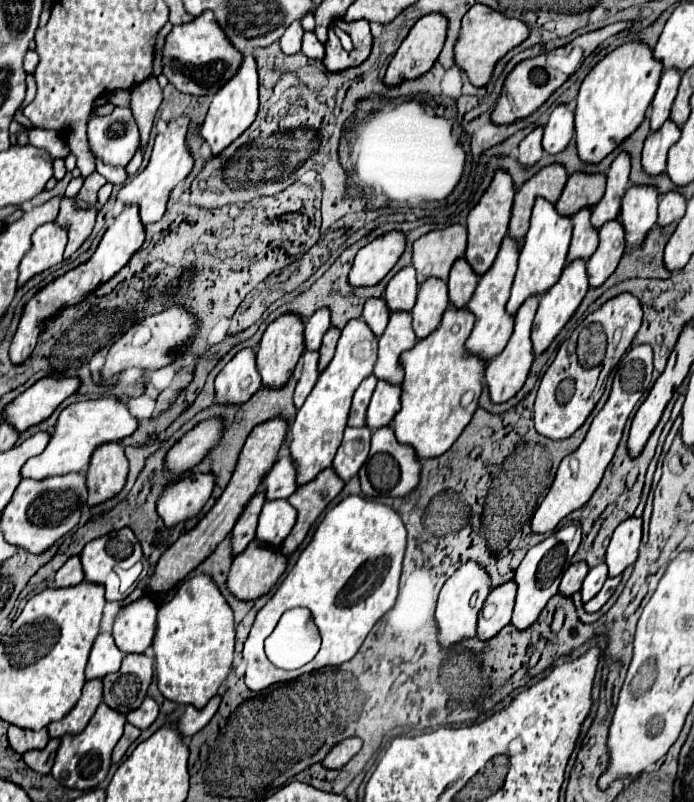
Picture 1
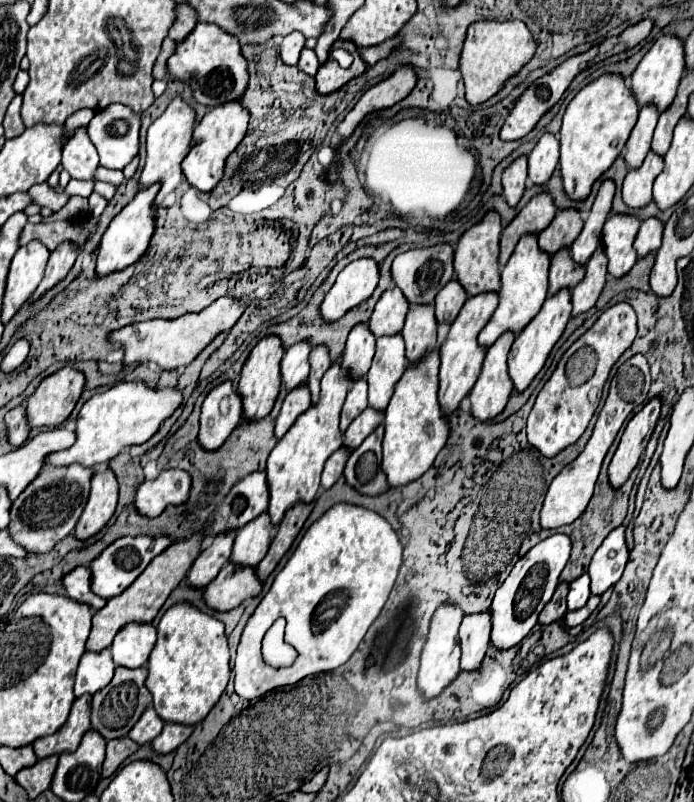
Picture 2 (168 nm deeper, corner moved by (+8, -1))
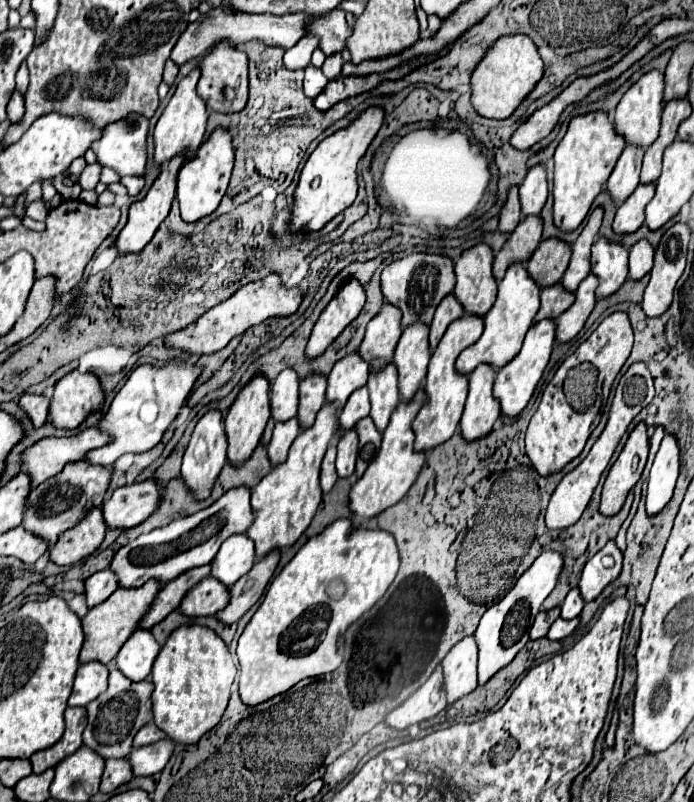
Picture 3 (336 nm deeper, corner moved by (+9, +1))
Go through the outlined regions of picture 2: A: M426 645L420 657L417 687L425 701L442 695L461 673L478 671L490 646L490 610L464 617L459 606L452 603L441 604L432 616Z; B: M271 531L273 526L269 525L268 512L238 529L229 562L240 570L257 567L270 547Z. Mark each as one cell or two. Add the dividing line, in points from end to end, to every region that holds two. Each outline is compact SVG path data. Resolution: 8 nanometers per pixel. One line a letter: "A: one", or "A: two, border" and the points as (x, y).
A: two, border (464, 617), (457, 630), (459, 670), (461, 672)
B: one

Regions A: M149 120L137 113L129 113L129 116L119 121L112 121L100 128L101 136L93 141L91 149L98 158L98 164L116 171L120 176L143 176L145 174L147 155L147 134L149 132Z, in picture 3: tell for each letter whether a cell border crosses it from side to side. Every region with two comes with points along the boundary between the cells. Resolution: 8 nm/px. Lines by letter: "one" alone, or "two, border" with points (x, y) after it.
A: one

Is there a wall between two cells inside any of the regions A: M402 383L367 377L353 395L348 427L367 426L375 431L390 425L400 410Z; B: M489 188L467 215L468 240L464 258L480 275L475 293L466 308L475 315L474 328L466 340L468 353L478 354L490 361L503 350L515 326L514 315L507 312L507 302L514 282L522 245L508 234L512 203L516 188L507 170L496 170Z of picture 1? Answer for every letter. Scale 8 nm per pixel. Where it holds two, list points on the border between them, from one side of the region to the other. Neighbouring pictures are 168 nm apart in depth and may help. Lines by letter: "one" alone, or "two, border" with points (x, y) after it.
A: two, border (376, 379), (366, 409), (365, 418), (367, 425)
B: two, border (507, 234), (502, 238), (494, 260), (480, 275)

